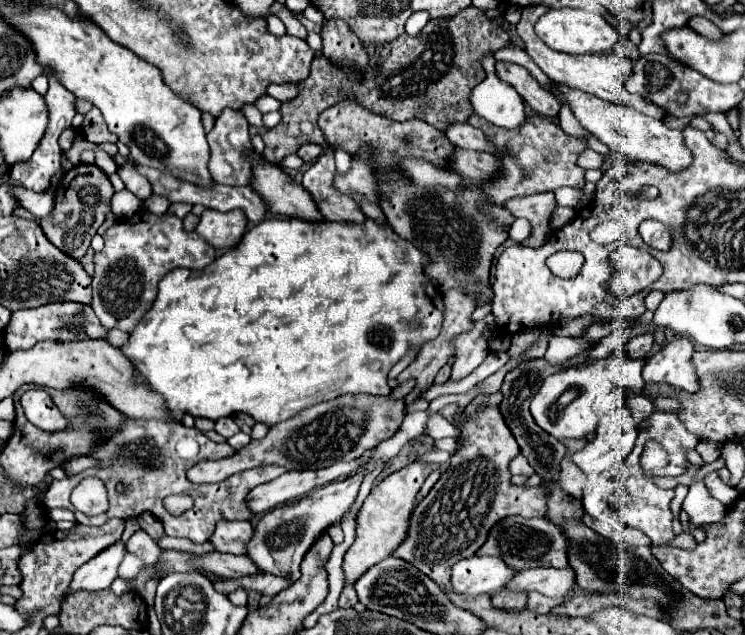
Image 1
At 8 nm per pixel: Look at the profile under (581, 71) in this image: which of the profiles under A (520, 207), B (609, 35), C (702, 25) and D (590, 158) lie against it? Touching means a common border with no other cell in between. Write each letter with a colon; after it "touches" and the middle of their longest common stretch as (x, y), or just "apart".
A: apart
B: touches (546, 43)
C: apart
D: apart

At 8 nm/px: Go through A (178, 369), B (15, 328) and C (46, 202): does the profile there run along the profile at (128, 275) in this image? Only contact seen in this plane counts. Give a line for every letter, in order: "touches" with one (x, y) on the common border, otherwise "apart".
A: touches (162, 278)
B: touches (98, 318)
C: apart

